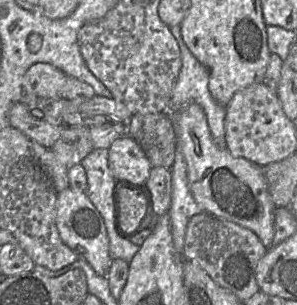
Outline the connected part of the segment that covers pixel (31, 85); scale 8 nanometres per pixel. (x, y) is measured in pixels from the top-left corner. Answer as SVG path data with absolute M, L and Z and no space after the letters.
M36 63L25 73L23 90L39 98L60 99L67 75L48 63Z

